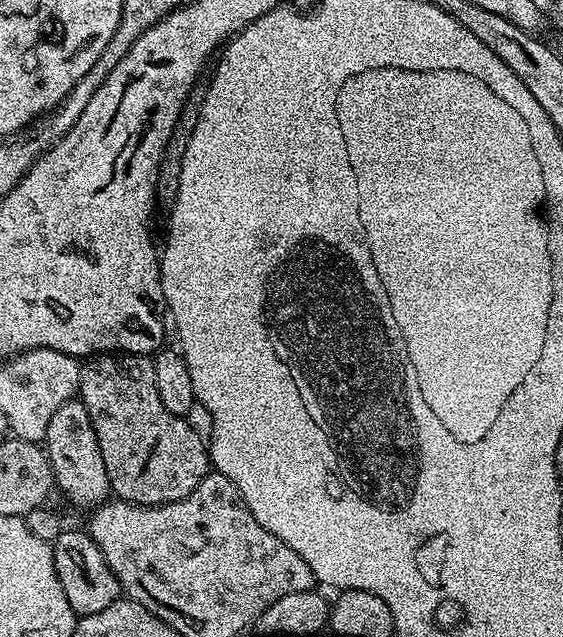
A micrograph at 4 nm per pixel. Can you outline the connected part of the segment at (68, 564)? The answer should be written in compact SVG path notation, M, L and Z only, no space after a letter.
M61 530L59 537L52 543L54 553L54 569L58 573L58 581L62 581L62 593L66 593L66 601L70 601L70 609L74 609L77 617L99 613L114 600L121 598L122 588L118 577L106 565L106 557L102 557L102 549L87 530Z

